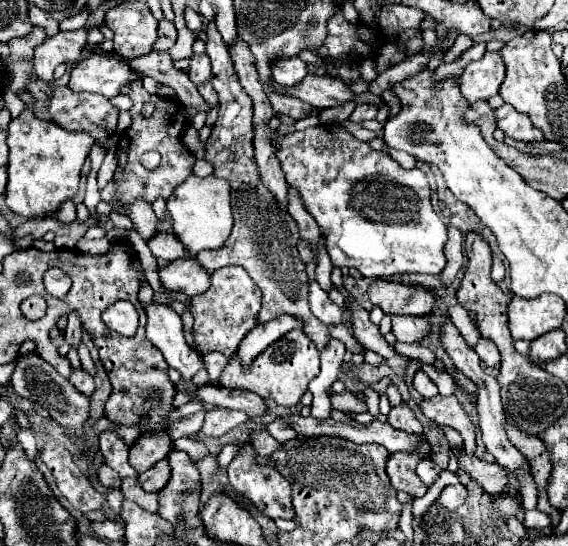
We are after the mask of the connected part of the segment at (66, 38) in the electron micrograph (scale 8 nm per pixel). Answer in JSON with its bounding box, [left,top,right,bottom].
[35,29,87,81]

